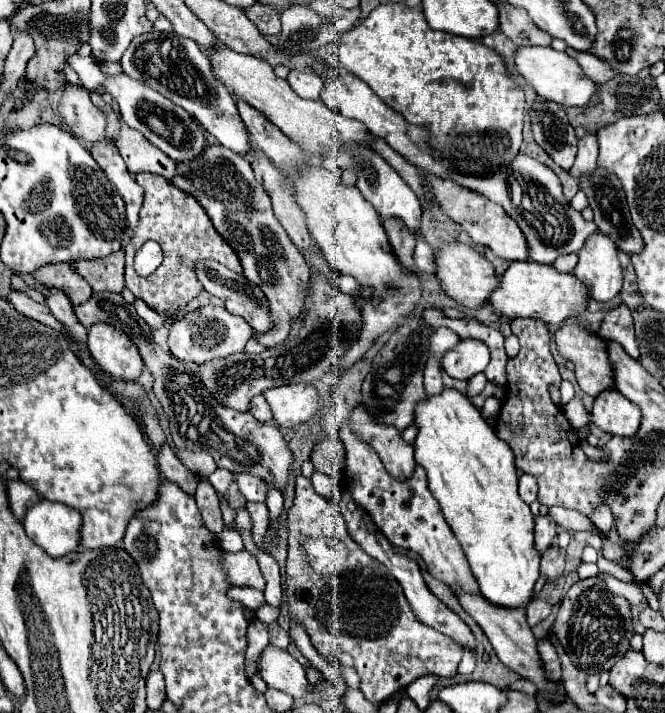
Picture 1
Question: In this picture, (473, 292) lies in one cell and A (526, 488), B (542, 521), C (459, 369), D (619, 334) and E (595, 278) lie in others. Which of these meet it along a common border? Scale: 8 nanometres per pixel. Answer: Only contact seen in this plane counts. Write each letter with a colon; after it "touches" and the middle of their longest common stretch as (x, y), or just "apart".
A: apart
B: apart
C: apart
D: apart
E: apart

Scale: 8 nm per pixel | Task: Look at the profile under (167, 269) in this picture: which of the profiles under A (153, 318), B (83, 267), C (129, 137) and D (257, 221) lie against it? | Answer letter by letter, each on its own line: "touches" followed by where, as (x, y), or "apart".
A: touches (149, 306)
B: touches (123, 268)
C: touches (154, 173)
D: touches (210, 220)

